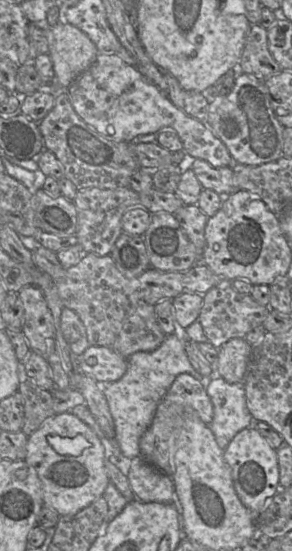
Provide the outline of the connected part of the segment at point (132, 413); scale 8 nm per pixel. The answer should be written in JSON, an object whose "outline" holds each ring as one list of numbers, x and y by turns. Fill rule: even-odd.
{"outline":[[179,330,166,335,156,350,139,351,128,357,127,370,119,380,100,383,114,422,115,441,124,456,140,456,139,441,151,424,157,405,179,374,192,375,201,381,205,388,211,381,211,377,202,376,193,368,185,351,185,341,186,338]]}

